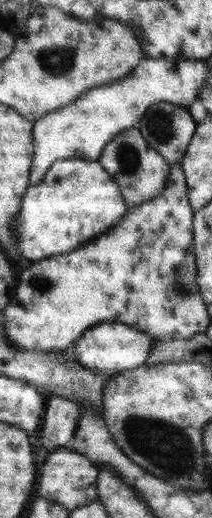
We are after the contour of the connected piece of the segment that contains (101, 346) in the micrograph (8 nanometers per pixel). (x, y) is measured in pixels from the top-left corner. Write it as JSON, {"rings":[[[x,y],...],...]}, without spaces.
{"rings":[[[100,322],[86,328],[81,336],[74,340],[70,351],[81,366],[91,369],[94,373],[109,373],[110,376],[113,376],[124,370],[131,371],[144,366],[145,359],[153,348],[154,340],[155,338],[126,324]]]}

